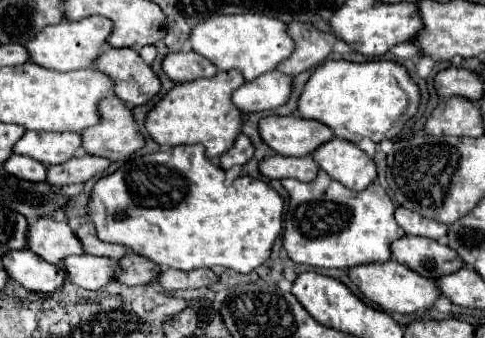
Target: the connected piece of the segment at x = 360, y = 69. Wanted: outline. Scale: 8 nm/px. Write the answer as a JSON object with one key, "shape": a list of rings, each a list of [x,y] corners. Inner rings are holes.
{"shape":[[[326,61],[308,79],[300,95],[298,111],[306,119],[328,125],[340,139],[360,143],[368,137],[380,143],[401,133],[406,121],[418,113],[420,97],[418,83],[396,61]]]}

